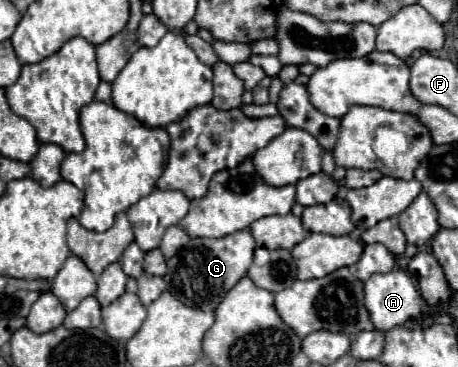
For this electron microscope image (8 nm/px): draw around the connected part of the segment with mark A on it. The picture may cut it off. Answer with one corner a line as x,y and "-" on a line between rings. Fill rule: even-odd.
393,269
385,275
371,275
365,281
365,307
369,311
369,317
375,325
375,329
379,329
379,331
389,331
393,327
409,321
411,317
421,315
421,309
423,309
421,303
423,303
423,299
405,271

